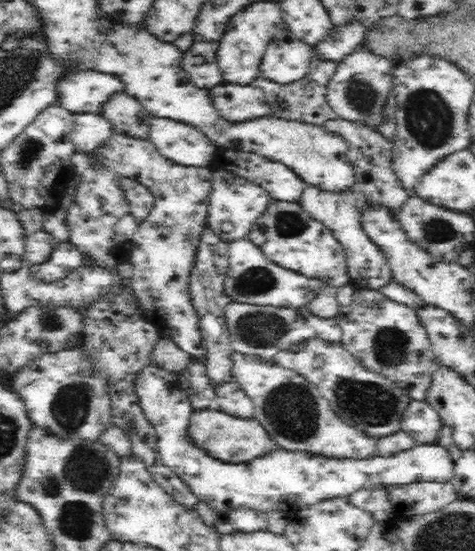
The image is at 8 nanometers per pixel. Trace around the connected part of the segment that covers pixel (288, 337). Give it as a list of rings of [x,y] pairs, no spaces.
[[[231,302],[225,309],[225,317],[230,333],[230,344],[235,352],[248,356],[257,356],[265,361],[273,362],[277,353],[289,349],[297,343],[303,344],[307,339],[321,338],[325,341],[340,341],[342,329],[335,318],[322,318],[308,310],[308,306],[292,308],[291,306],[253,305]]]

